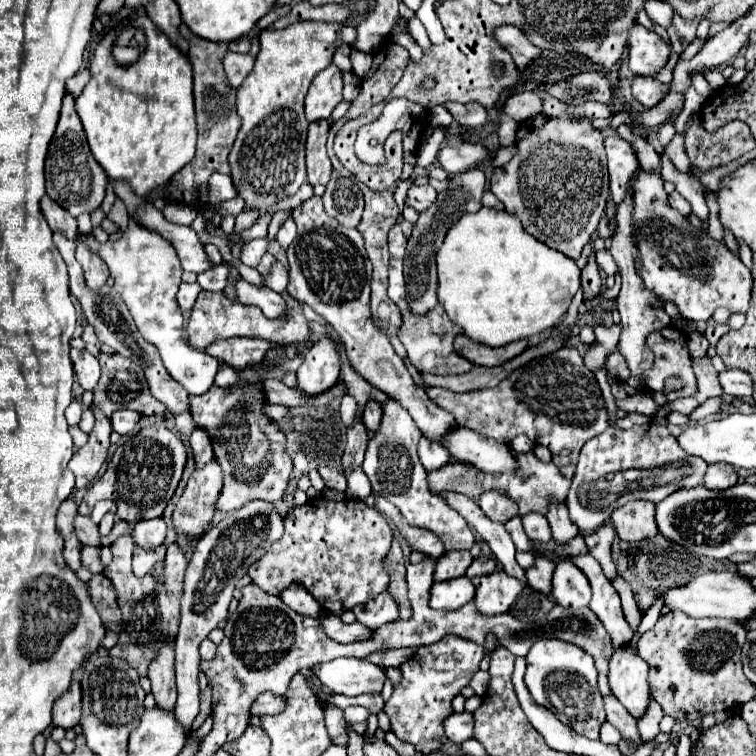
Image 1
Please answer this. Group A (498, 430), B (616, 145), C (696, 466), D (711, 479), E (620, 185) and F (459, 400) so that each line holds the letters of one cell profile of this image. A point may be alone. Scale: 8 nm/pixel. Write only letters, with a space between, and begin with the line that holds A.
A F
B E
C
D

